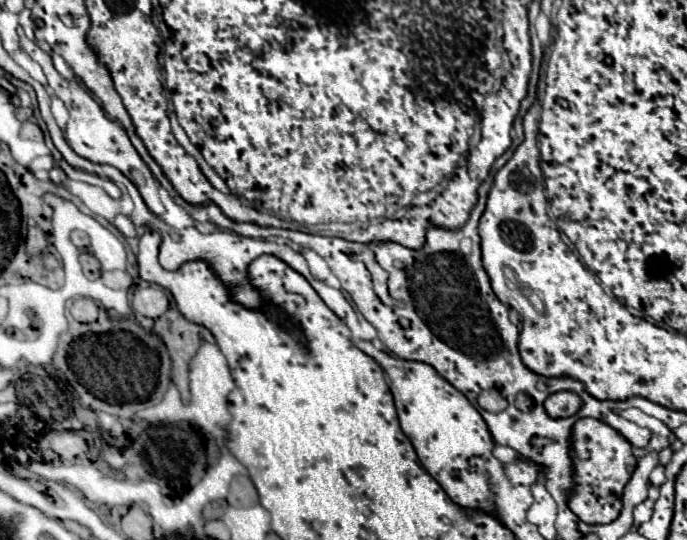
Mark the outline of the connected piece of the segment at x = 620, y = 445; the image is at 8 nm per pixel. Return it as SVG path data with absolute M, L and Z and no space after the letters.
M581 418L571 428L573 492L569 508L585 524L609 524L621 512L621 492L635 466L631 444L611 426L595 418Z

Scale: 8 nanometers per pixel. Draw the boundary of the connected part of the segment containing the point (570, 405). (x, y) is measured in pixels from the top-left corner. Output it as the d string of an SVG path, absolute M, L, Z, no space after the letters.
M555 392L543 402L543 408L551 418L565 418L581 408L581 400L573 392Z

